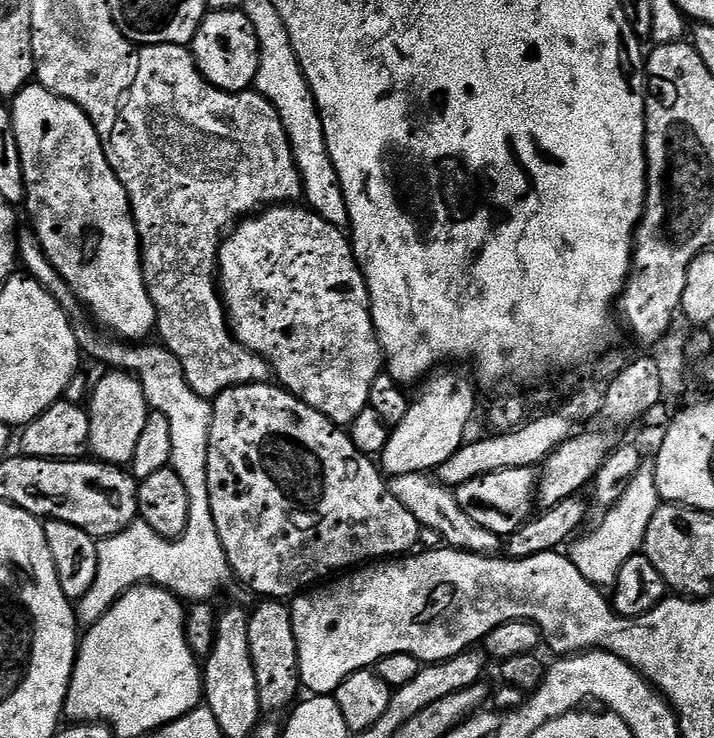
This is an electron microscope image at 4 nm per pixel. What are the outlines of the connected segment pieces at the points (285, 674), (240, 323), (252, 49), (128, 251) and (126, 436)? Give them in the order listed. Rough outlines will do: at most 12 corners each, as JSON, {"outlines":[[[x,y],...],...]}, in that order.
{"outlines":[[[267,598],[248,617],[261,713],[302,692],[292,609]],[[307,206],[220,245],[232,335],[330,422],[385,371],[364,269]],[[244,11],[208,12],[190,51],[215,88],[255,85],[260,43]],[[11,101],[46,258],[111,335],[156,307],[126,190],[90,118]],[[123,370],[90,392],[88,447],[97,461],[131,465],[150,411]]]}

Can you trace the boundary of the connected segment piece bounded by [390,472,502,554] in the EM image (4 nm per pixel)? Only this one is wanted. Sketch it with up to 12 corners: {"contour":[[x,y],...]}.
{"contour":[[431,475],[393,476],[394,498],[447,547],[501,551],[455,491]]}

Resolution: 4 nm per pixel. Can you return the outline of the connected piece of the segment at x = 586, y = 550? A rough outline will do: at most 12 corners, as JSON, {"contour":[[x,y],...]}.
{"contour":[[655,463],[566,555],[590,583],[611,589],[643,549],[661,503]]}

